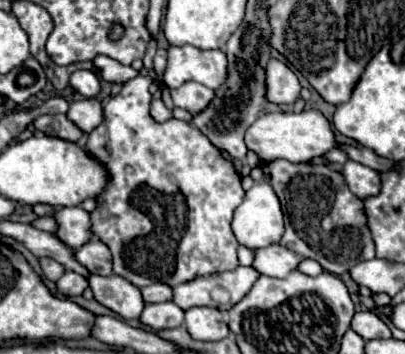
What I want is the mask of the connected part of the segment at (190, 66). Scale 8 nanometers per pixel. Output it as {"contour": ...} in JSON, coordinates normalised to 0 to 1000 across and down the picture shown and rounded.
{"contour":[[[417,130],[402,232],[442,249],[457,232],[491,232],[536,254],[560,226],[560,158],[551,141],[491,141],[481,130]]]}

